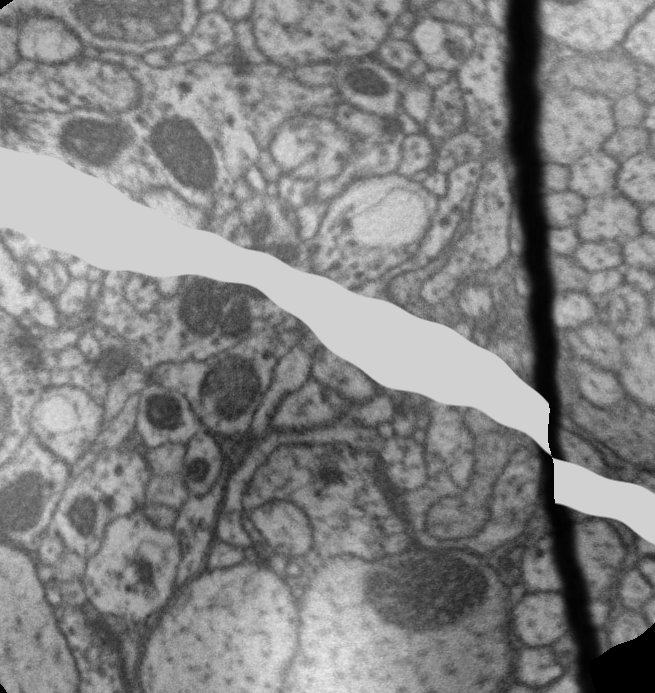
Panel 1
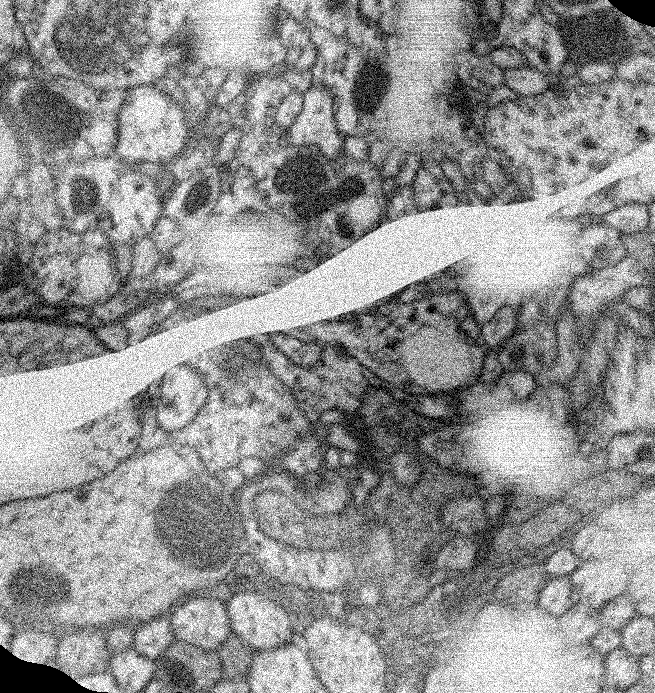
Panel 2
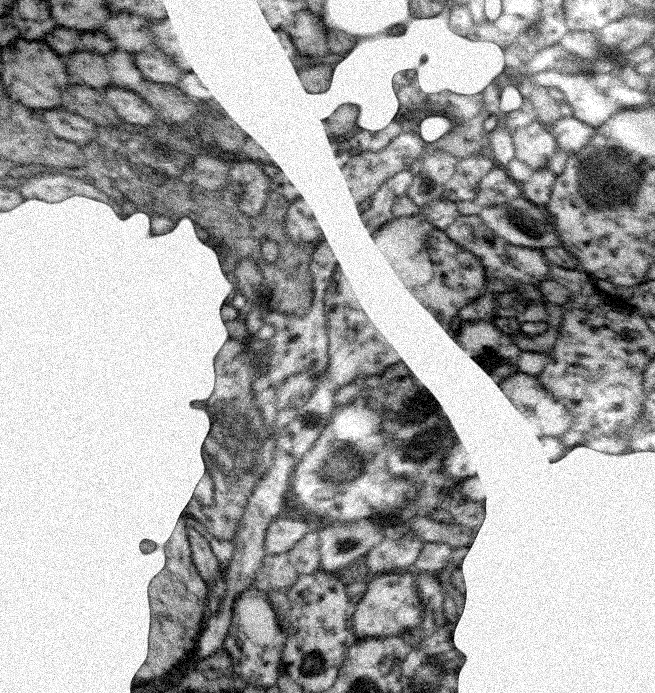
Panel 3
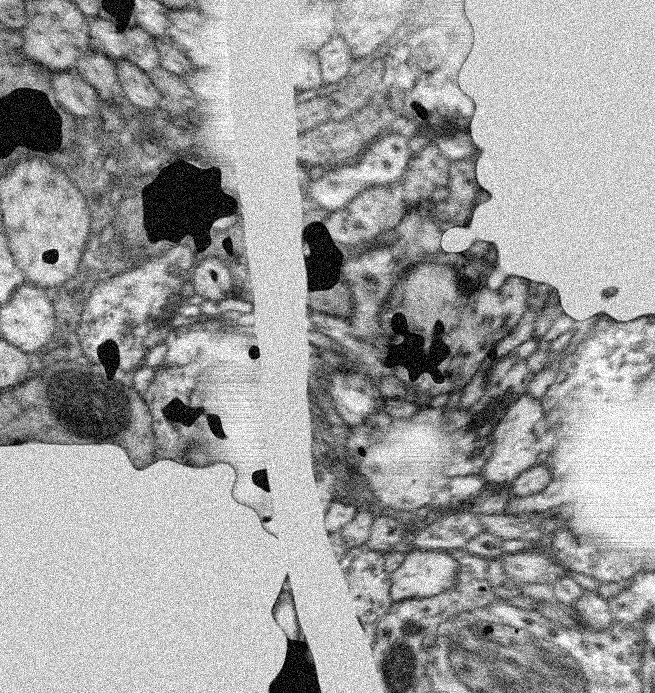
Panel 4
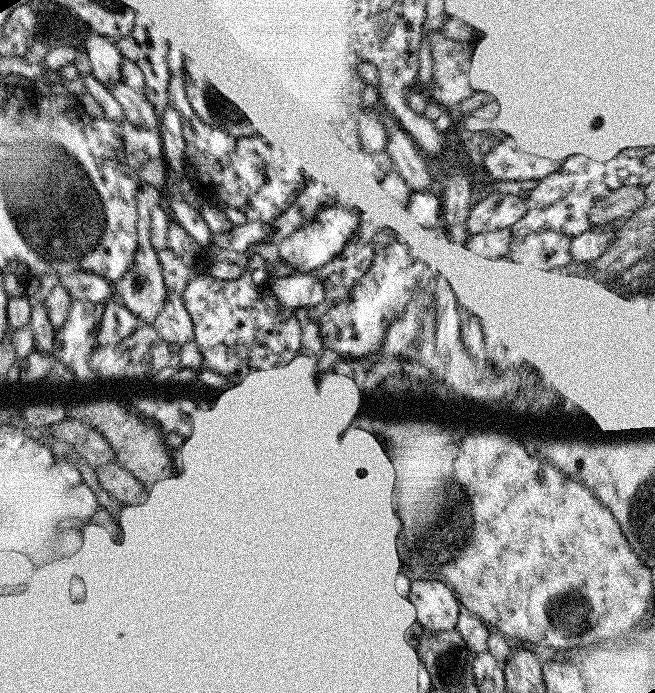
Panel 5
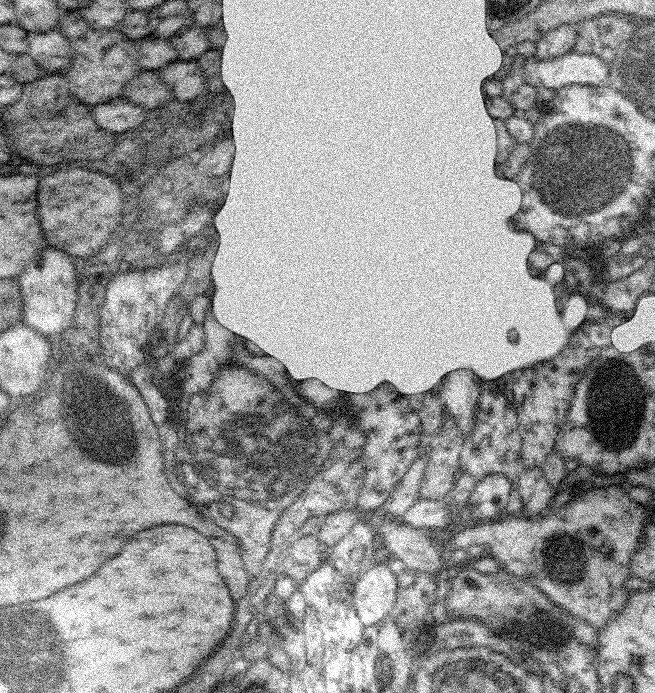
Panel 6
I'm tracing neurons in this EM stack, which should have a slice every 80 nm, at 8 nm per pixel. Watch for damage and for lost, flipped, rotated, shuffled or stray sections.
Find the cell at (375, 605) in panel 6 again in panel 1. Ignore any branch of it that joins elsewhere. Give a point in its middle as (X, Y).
(68, 423)

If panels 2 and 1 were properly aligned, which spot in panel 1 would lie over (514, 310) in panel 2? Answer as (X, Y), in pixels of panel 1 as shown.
(419, 140)

